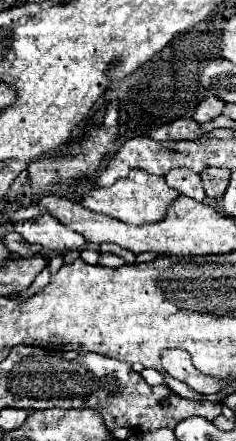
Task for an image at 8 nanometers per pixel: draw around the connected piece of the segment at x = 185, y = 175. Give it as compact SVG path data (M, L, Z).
M174 168L172 172L166 174L166 182L168 182L168 186L180 190L184 196L190 196L198 202L202 202L206 198L200 176L196 172L190 172L188 168Z

